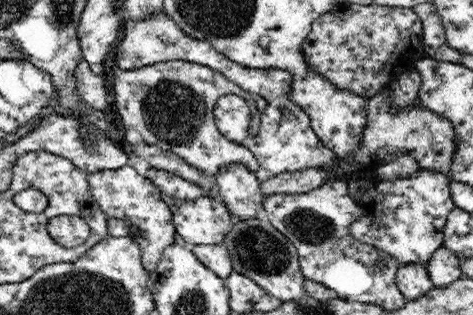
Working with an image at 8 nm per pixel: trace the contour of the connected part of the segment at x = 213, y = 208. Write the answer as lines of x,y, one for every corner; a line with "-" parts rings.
205,193
185,201
177,209
172,222
176,233
193,245
224,243
225,235
233,229
231,214
225,204

